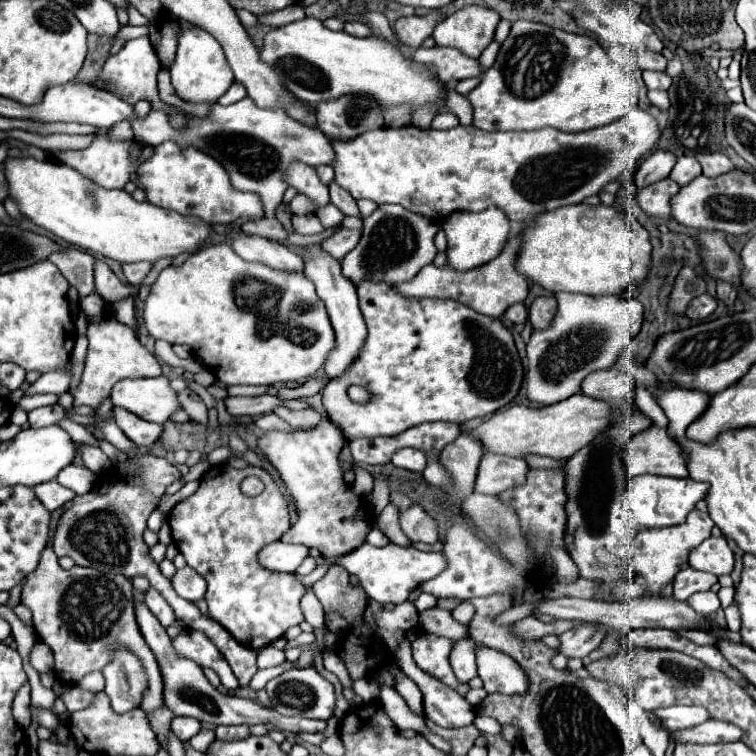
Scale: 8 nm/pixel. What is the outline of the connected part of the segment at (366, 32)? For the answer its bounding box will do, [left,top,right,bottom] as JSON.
[345,21,371,37]

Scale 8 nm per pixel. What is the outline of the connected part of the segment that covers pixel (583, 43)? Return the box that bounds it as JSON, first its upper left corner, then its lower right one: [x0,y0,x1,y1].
[467,21,637,133]

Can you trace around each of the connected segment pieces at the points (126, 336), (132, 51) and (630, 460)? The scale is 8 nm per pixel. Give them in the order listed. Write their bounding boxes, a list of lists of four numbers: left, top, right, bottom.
[[71,317,161,409],[99,37,169,109],[623,425,689,478]]

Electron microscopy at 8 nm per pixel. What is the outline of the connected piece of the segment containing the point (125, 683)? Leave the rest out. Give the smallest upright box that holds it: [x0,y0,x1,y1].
[103,649,145,713]

